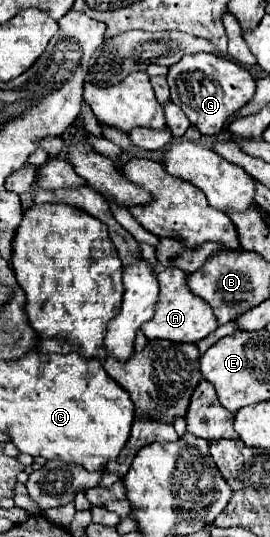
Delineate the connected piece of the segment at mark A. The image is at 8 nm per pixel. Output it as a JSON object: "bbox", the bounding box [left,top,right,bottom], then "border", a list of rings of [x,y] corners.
{"bbox":[141,268,219,344],"border":[[[165,268],[159,272],[161,292],[159,292],[159,302],[155,306],[155,316],[141,326],[141,332],[149,340],[161,338],[161,340],[171,340],[171,342],[193,342],[195,344],[219,326],[211,306],[189,290],[185,278],[187,278],[187,274],[179,268]]]}

